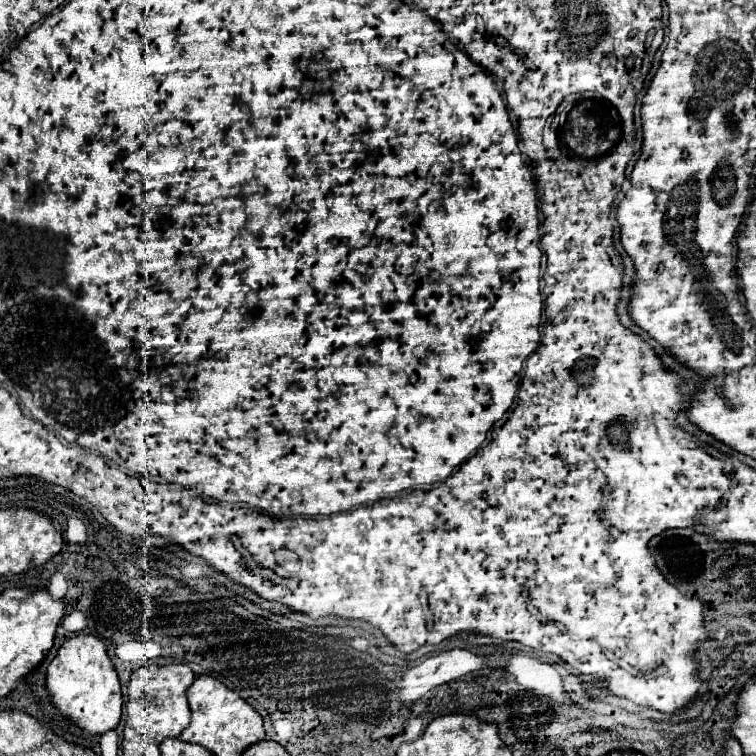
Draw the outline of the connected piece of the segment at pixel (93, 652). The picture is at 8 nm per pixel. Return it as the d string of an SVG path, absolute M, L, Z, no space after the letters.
M75 634L63 642L47 668L47 690L59 712L91 734L105 734L121 720L121 682L107 656L105 642L93 634Z

